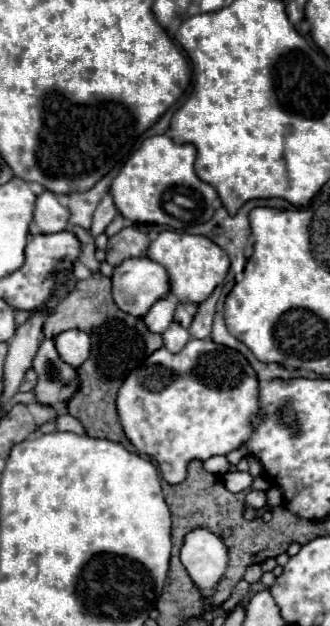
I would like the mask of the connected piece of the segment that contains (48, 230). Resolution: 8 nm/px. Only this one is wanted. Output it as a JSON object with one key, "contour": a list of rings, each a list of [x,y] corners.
{"contour":[[[45,190],[35,204],[35,228],[41,234],[53,234],[53,232],[61,232],[67,226],[69,220],[69,210],[63,208],[57,202],[57,196],[49,190]]]}

